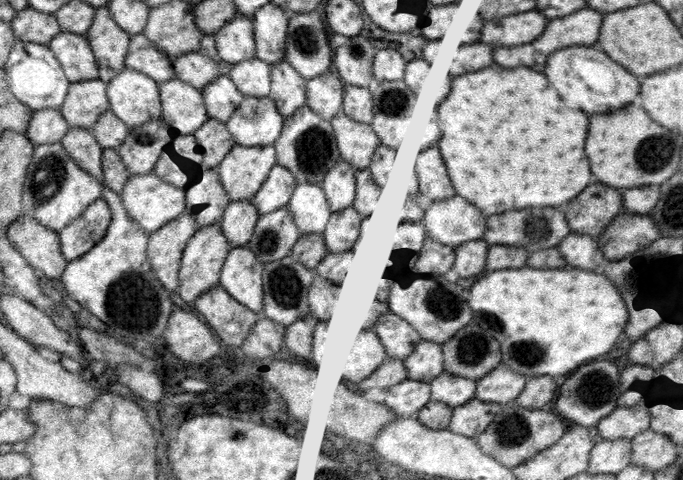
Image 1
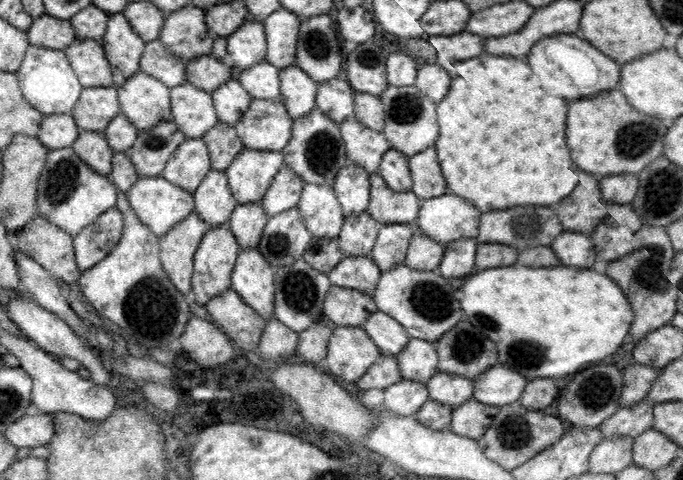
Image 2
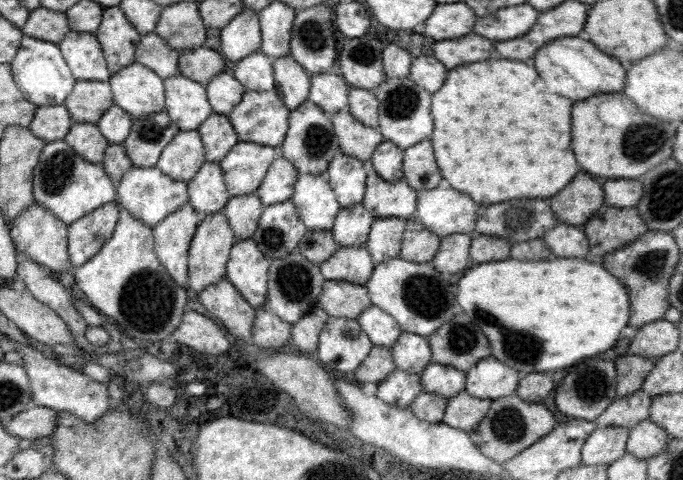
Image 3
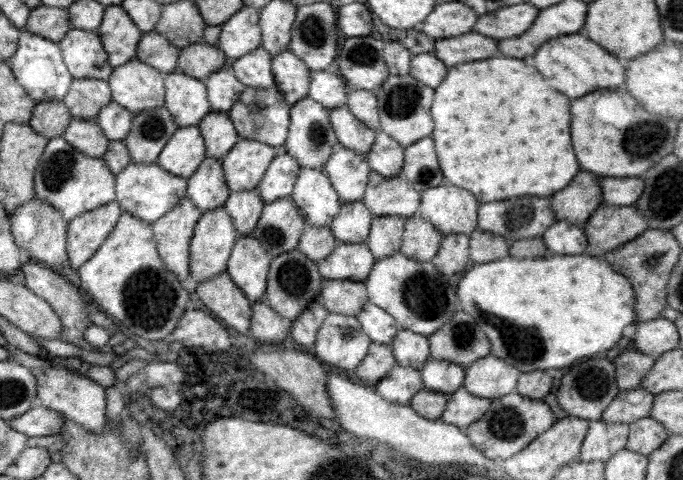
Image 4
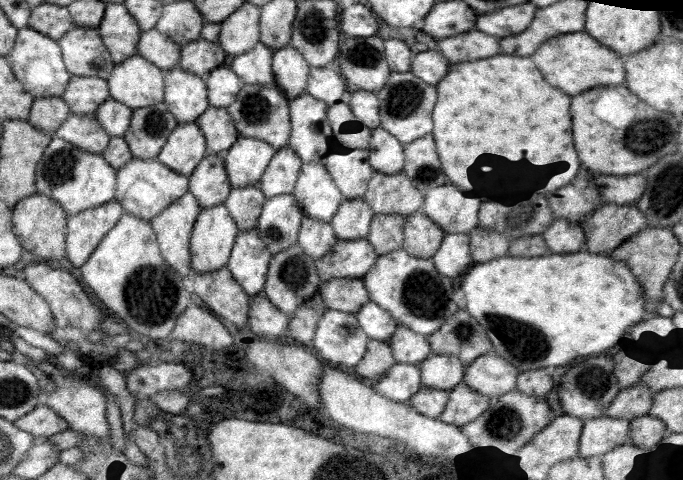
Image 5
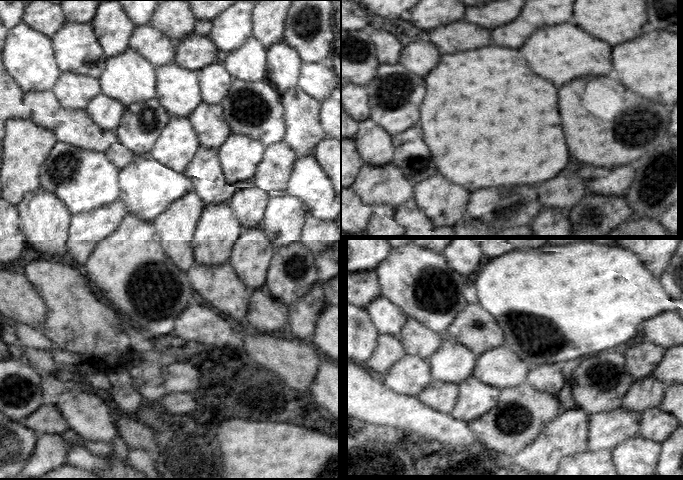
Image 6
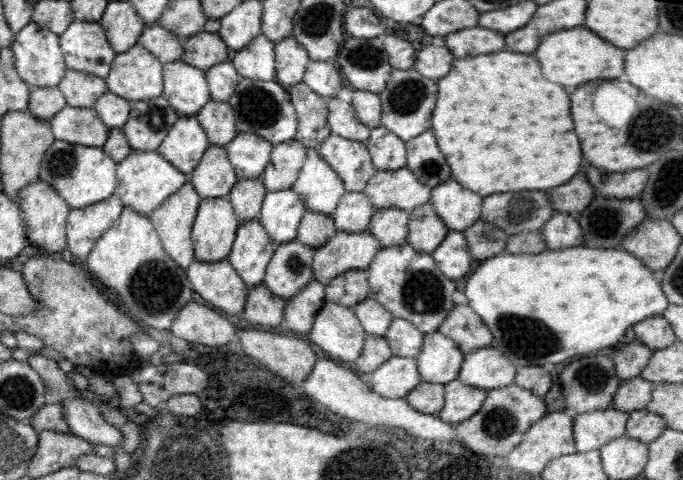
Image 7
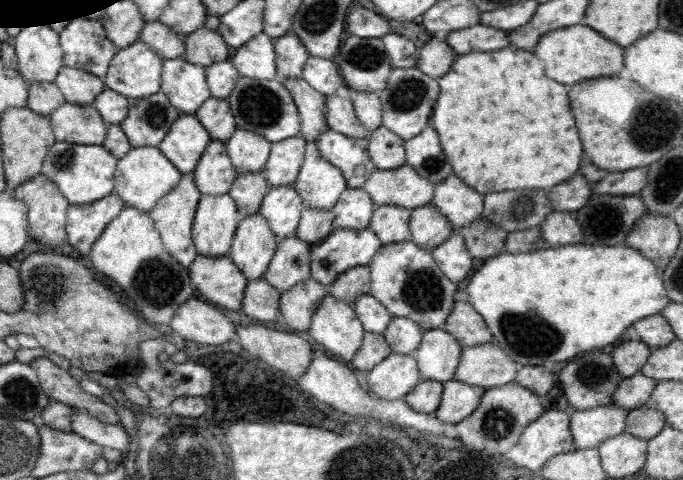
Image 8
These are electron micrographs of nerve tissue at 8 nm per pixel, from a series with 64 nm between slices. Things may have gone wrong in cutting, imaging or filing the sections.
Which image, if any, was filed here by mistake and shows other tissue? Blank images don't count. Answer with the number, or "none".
none

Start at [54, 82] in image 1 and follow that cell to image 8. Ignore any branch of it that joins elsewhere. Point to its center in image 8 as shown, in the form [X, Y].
[37, 47]

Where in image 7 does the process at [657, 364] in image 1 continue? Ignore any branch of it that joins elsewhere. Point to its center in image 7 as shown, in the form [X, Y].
[655, 333]

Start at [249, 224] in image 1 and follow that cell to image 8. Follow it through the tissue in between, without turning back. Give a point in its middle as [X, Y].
[247, 191]

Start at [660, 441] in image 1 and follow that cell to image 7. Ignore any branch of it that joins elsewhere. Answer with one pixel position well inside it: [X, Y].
[645, 427]

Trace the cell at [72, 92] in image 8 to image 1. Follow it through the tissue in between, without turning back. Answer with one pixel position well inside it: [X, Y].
[85, 102]

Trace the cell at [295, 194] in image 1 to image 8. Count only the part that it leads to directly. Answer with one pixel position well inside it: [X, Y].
[319, 185]

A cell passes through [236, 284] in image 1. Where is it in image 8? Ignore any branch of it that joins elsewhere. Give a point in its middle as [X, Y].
[254, 245]

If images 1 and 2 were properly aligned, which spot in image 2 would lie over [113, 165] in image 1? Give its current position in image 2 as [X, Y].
[124, 172]

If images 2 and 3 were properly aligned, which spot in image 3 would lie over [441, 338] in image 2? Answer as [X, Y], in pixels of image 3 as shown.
[435, 333]

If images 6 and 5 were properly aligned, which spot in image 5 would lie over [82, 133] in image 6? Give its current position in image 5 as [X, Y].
[79, 130]

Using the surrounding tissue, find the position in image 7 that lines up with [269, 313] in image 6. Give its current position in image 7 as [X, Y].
[268, 314]

